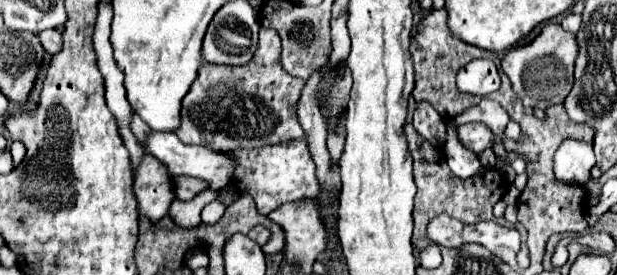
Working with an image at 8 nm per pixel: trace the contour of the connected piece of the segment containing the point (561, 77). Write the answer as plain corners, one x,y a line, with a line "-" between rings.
547,24
543,32
527,46
517,46
509,50
501,68
509,76
515,94
529,108
549,108
563,104
569,90
573,88
573,68
577,58
577,40
573,32
565,32
559,24

